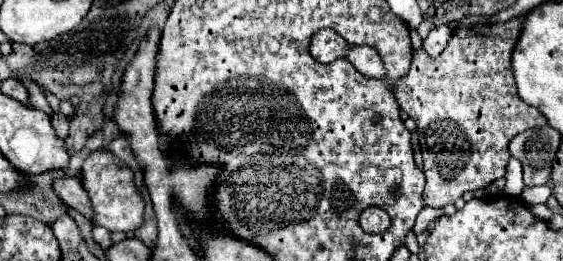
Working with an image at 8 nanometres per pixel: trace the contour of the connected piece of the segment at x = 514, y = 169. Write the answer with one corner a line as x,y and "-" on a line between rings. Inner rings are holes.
512,159
512,161
508,163
508,173
506,173
506,187
504,187
504,191
506,191
508,195
518,197
518,195
522,193
522,189
524,189
522,165
520,165
518,159

